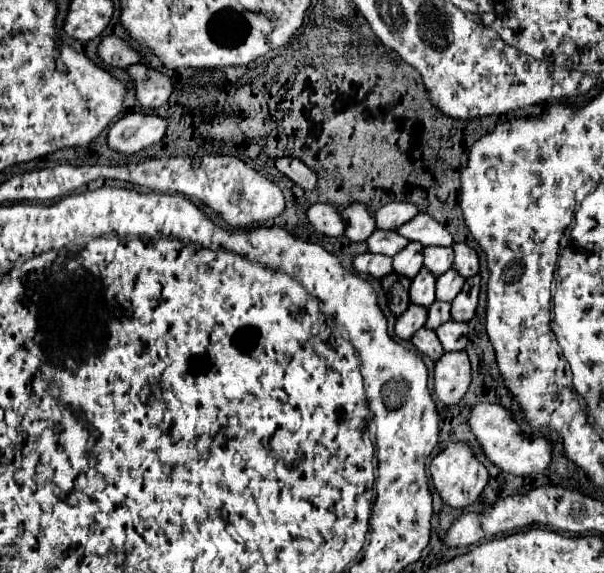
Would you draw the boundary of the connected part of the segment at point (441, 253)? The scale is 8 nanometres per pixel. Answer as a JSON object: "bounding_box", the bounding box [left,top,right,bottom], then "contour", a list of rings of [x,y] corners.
{"bounding_box":[423,247,453,277],"contour":[[[425,247],[423,249],[423,267],[427,267],[435,277],[443,275],[453,265],[453,249],[451,247]]]}

